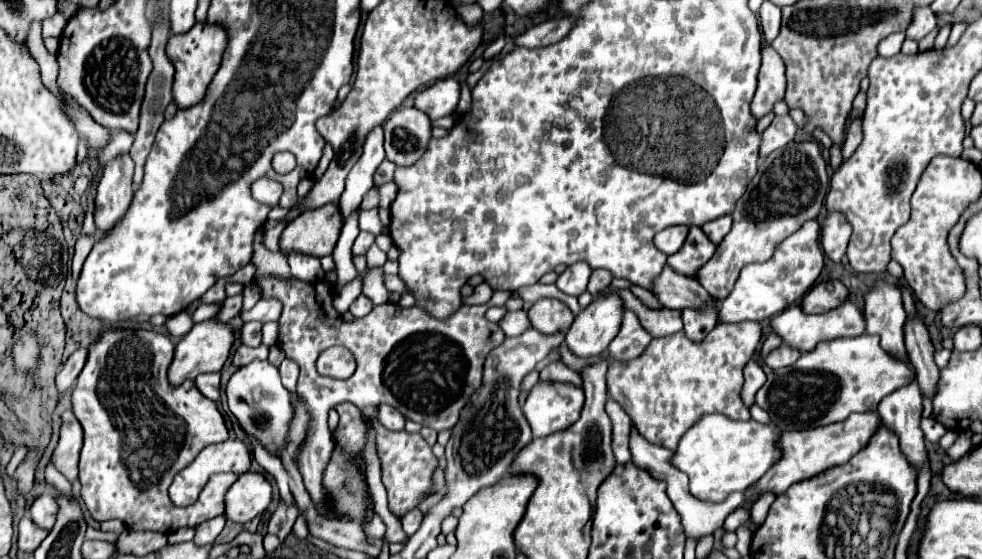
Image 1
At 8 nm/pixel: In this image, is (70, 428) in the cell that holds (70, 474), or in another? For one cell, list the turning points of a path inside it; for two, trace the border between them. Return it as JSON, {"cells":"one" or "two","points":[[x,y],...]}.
{"cells":"one","points":[[66,451]]}

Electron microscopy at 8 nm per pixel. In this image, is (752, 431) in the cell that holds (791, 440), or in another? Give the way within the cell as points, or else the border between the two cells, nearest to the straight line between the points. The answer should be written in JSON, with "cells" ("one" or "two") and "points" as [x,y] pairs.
{"cells":"two","points":[[750,487],[755,485],[756,481],[759,481],[770,467],[777,465],[778,461],[782,460],[782,450],[779,446],[781,432]]}

